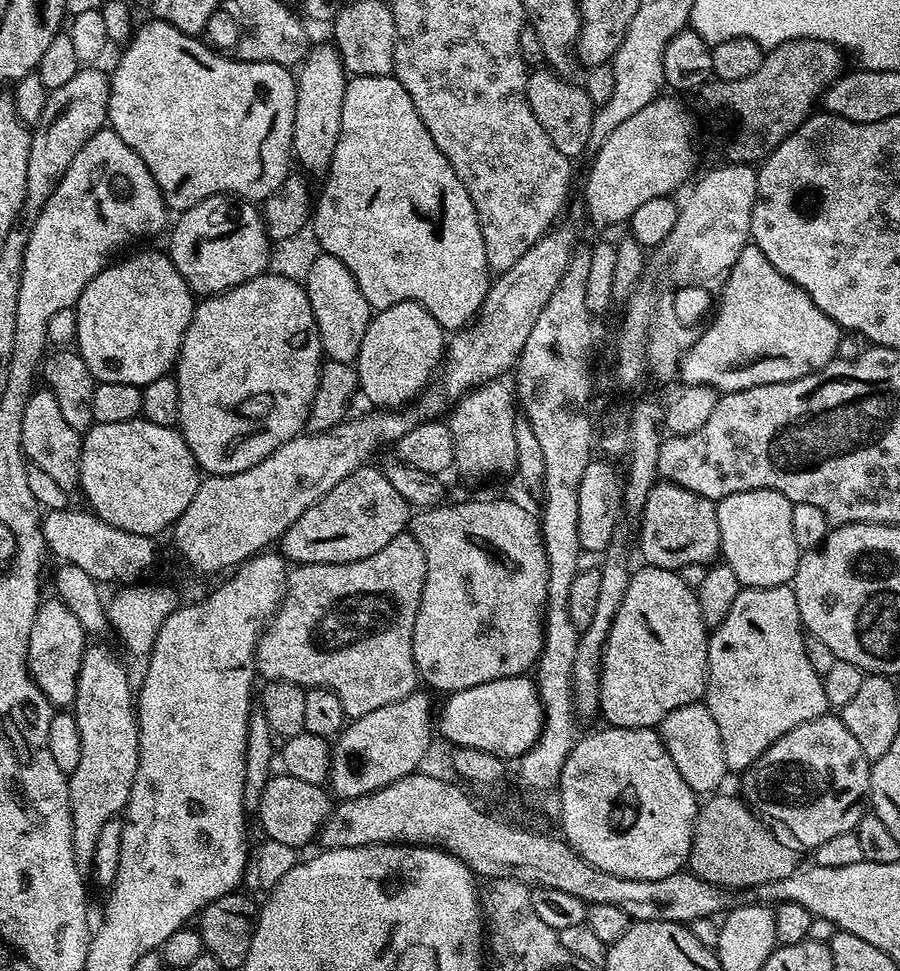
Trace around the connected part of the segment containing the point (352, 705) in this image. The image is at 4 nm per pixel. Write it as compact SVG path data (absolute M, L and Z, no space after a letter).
M406 530L390 546L382 546L378 554L370 558L362 558L358 562L349 564L298 564L289 571L288 589L284 591L284 599L280 602L275 616L272 617L267 628L260 634L256 644L256 671L265 681L297 684L305 690L310 688L328 688L336 693L344 707L344 715L355 718L362 714L370 714L370 710L378 710L378 706L390 706L390 702L398 702L410 693L417 691L418 677L414 666L414 618L418 614L418 606L422 598L422 590L426 582L426 554L422 554L422 546L412 537L411 531Z

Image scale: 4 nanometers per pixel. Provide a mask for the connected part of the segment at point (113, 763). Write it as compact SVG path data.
M89 643L84 649L82 666L76 683L76 703L74 715L78 722L78 734L82 738L82 758L78 758L78 767L67 777L68 805L72 815L72 841L74 858L81 866L91 865L94 858L94 845L98 842L98 833L106 822L117 819L128 805L130 790L134 788L134 774L138 770L140 753L140 726L134 703L134 684L128 681L128 672L118 657L104 644Z

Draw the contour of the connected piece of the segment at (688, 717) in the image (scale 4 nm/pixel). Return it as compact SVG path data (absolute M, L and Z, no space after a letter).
M697 702L678 707L658 725L658 731L667 752L674 761L674 766L678 769L678 774L682 775L693 792L710 794L719 789L717 787L725 777L727 778L728 771L725 766L725 754L722 751L719 729L706 704Z

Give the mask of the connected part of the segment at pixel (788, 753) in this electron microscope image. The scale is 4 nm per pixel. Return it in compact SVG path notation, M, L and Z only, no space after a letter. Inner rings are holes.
M825 714L810 722L802 722L802 726L794 726L794 730L778 738L774 746L767 748L742 773L741 780L744 781L741 782L739 791L753 812L769 821L781 820L788 827L787 835L801 849L814 850L822 846L822 842L834 838L834 834L851 832L855 829L866 811L871 773L870 761L866 758L866 754L862 754L862 746L858 746L854 734L846 730L839 715Z

